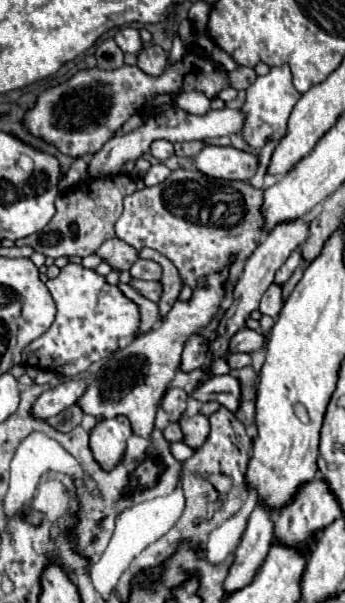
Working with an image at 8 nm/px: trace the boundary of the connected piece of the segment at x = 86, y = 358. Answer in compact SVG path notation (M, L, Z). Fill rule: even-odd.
M67 264L57 278L47 280L47 288L55 300L57 316L51 328L23 350L25 366L77 376L97 360L119 350L119 340L133 338L139 328L137 304L127 300L117 286L109 286L95 270L85 270L81 264Z

